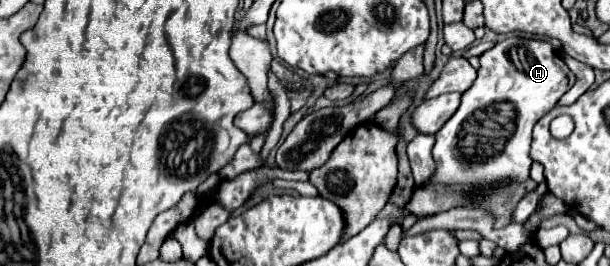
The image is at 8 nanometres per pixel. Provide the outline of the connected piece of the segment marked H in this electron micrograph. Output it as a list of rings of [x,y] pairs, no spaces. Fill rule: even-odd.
[[[509,37],[485,51],[479,57],[479,65],[481,67],[473,87],[463,93],[459,109],[435,135],[435,173],[421,187],[415,187],[413,197],[403,207],[403,215],[415,215],[417,219],[437,215],[455,207],[463,207],[465,203],[475,201],[479,195],[485,195],[489,189],[499,189],[503,183],[525,183],[533,163],[529,157],[533,125],[569,91],[569,77],[573,87],[573,75],[569,67],[547,41]],[[495,101],[497,105],[491,105]],[[487,105],[489,109],[485,109]],[[475,109],[481,117],[485,117],[485,139],[491,139],[491,155],[477,157],[477,161],[489,159],[485,165],[465,165],[465,161],[457,157],[457,133],[461,131],[461,121],[465,121],[469,113],[475,115]]]

